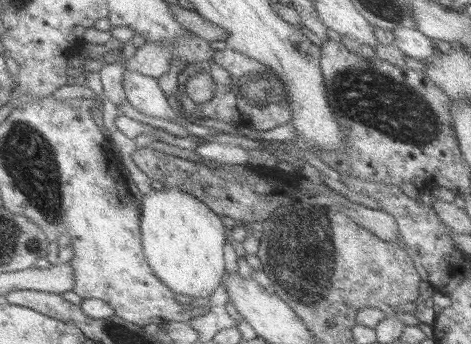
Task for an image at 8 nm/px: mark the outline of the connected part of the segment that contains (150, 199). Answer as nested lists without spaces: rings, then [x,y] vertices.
[[[176,187],[151,190],[142,197],[138,214],[142,253],[159,282],[175,294],[208,297],[225,274],[222,247],[228,231],[220,216]]]

